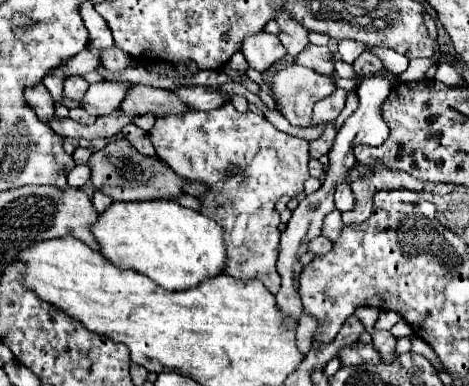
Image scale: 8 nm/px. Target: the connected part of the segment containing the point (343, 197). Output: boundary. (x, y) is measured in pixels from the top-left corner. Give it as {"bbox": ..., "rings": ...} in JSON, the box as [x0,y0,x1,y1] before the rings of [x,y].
{"bbox":[334,183,354,211],"rings":[[[340,183],[336,187],[336,195],[334,195],[334,201],[336,201],[336,209],[338,211],[350,211],[352,205],[354,205],[354,195],[352,195],[352,189],[348,183]]]}

